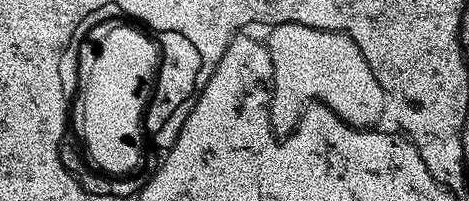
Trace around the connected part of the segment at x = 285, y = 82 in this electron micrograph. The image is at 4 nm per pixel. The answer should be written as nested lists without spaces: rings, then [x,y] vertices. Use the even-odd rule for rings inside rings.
[[[282,23],[269,29],[266,47],[271,56],[272,87],[269,95],[268,121],[278,138],[289,135],[296,128],[301,114],[310,103],[324,104],[353,127],[356,122],[370,122],[380,112],[378,80],[370,70],[359,46],[345,32],[322,31],[301,24]]]

